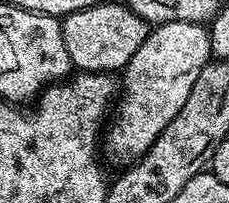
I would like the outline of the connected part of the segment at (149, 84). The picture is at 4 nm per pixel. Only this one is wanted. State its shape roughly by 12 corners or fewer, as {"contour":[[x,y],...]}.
{"contour":[[192,21],[157,24],[104,131],[122,165],[180,113],[211,59]]}

